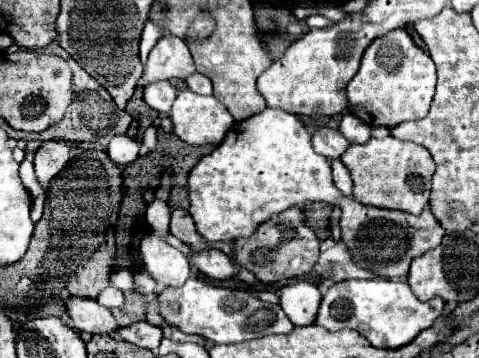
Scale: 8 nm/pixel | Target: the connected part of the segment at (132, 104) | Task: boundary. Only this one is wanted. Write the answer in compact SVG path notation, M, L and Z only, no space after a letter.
M137 86L137 90L135 90L135 94L133 94L133 98L129 100L129 104L127 104L127 112L139 122L139 138L143 136L143 132L153 124L153 120L157 118L157 110L153 110L153 108L149 108L147 104L145 104L145 100L143 100L143 90Z

